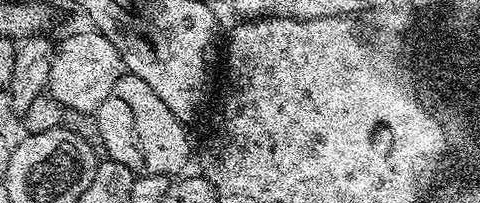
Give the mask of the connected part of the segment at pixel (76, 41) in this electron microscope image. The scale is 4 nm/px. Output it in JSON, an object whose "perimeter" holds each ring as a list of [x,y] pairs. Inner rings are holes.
{"perimeter":[[[97,29],[89,30],[78,31],[57,44],[48,93],[60,101],[65,110],[94,115],[100,105],[104,105],[104,97],[112,93],[116,81],[122,79],[124,68],[116,45],[112,45],[112,41],[108,41],[108,37],[101,35]]]}

